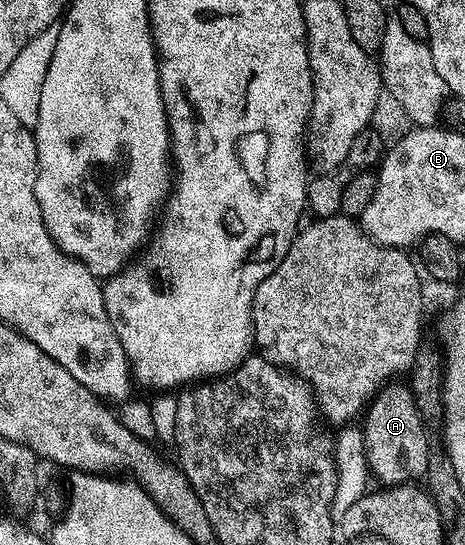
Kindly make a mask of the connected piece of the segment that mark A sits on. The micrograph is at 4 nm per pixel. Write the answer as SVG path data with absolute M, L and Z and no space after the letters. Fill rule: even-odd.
M389 382L378 388L364 413L363 431L369 453L369 471L376 479L378 476L385 486L413 482L424 477L431 455L431 437L425 431L421 411L417 409L410 385L397 383L401 382Z

